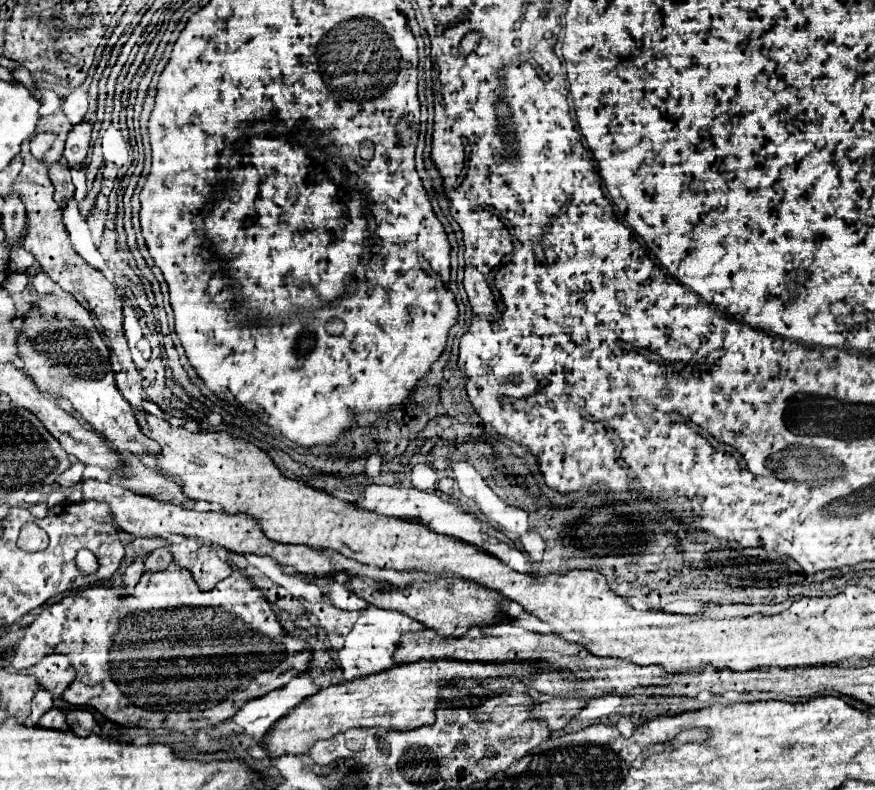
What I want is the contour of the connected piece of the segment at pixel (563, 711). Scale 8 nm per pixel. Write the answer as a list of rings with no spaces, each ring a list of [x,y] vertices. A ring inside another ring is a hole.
[[[552,699],[548,703],[540,703],[534,707],[532,715],[538,721],[546,721],[550,731],[558,731],[564,729],[568,725],[568,721],[576,715],[576,711],[582,707],[580,701],[576,699]]]

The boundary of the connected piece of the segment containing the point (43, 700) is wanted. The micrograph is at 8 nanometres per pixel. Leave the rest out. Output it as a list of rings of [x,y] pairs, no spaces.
[[[44,689],[36,691],[36,695],[32,699],[32,715],[30,715],[32,723],[36,725],[40,715],[44,715],[48,709],[52,709],[52,695],[48,691],[44,691]]]

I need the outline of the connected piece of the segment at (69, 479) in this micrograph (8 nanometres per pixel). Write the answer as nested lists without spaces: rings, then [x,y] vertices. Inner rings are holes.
[[[76,461],[68,471],[64,471],[60,477],[58,477],[58,483],[62,487],[76,487],[80,481],[82,481],[82,473],[84,473],[84,465],[80,461]]]

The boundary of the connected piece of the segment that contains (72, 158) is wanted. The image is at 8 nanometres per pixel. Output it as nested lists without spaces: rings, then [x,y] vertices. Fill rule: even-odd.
[[[80,121],[68,133],[64,157],[66,157],[66,163],[70,167],[84,163],[84,157],[88,153],[88,145],[90,145],[90,133],[92,133],[92,125],[88,121]]]

